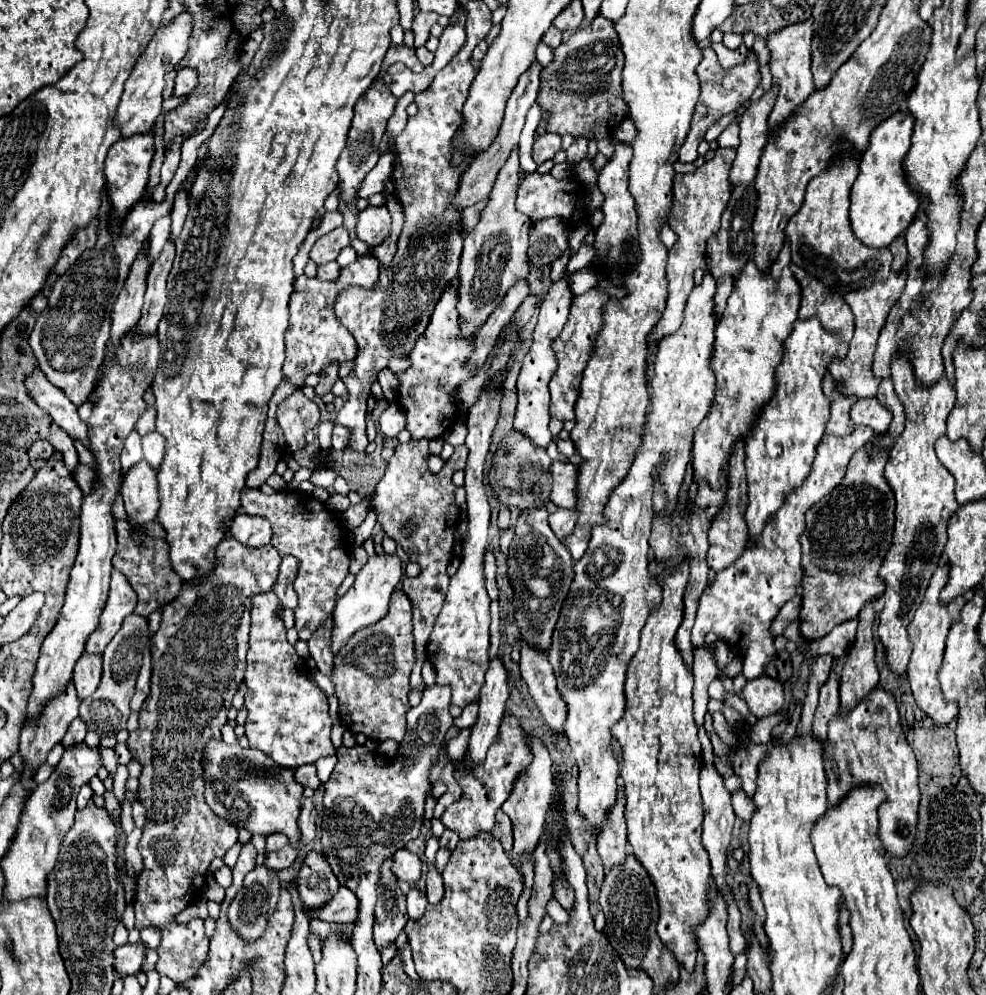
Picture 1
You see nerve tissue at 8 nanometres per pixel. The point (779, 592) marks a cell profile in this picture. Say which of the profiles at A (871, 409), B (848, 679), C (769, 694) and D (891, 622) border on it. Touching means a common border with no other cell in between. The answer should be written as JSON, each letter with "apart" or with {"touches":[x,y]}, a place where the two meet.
{"A":{"touches":[866,426]},"B":"apart","C":{"touches":[755,676]},"D":"apart"}

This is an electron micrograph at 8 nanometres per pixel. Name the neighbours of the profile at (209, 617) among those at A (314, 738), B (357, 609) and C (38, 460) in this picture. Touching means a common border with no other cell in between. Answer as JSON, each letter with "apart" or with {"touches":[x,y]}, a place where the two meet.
{"A":{"touches":[249,630]},"B":"apart","C":"apart"}

